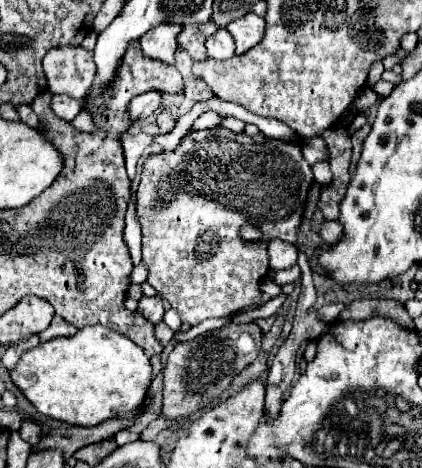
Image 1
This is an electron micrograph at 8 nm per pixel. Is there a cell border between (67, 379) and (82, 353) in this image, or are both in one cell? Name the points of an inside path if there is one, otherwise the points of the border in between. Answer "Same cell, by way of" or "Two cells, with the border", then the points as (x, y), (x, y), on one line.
Same cell, by way of (66, 378)

